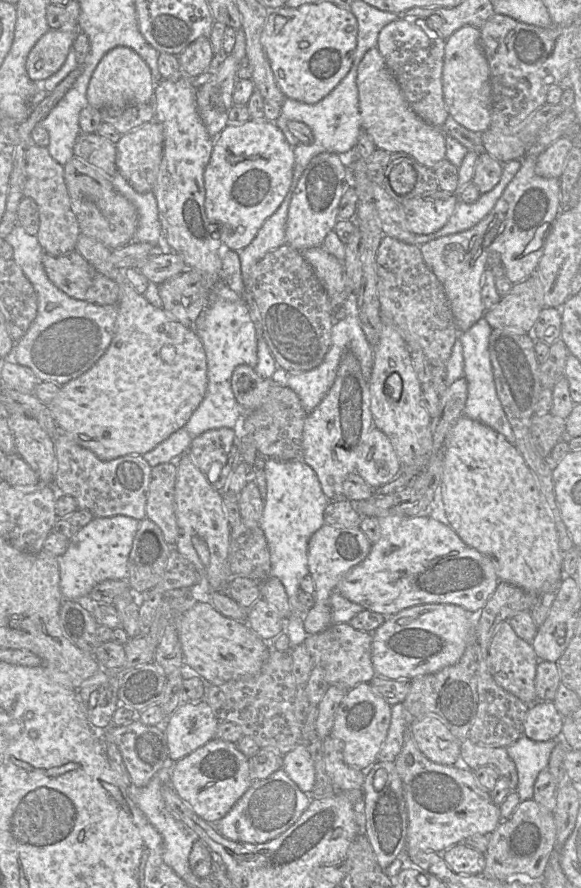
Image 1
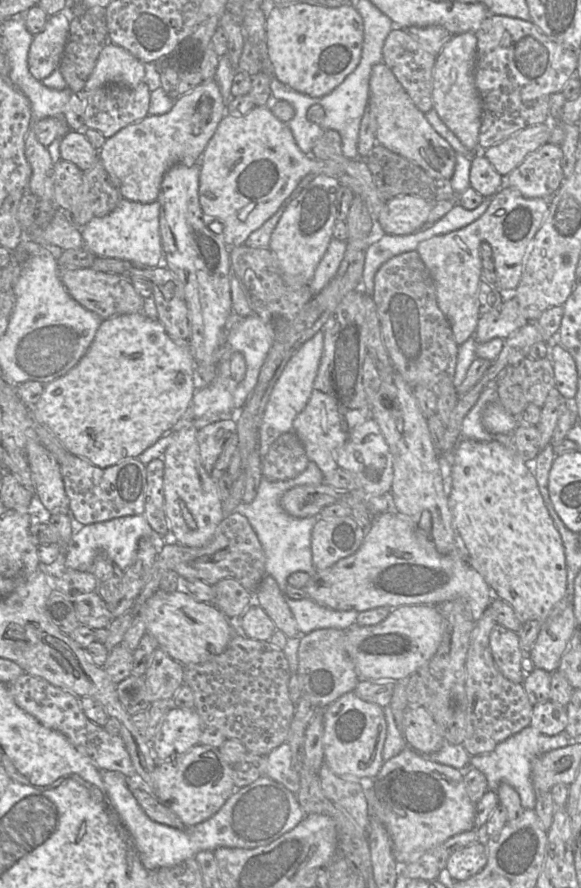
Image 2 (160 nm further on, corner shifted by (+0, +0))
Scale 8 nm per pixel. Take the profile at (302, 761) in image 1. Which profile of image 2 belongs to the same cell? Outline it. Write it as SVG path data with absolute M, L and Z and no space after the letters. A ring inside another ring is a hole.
M288 742L272 750L267 756L264 775L283 784L296 794L300 789L300 773L293 765L292 751Z

